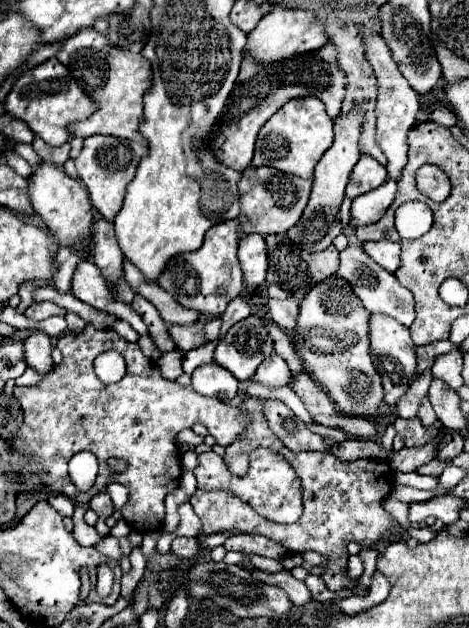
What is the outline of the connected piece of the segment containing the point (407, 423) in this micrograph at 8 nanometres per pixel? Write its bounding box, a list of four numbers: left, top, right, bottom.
[395,417,441,447]

